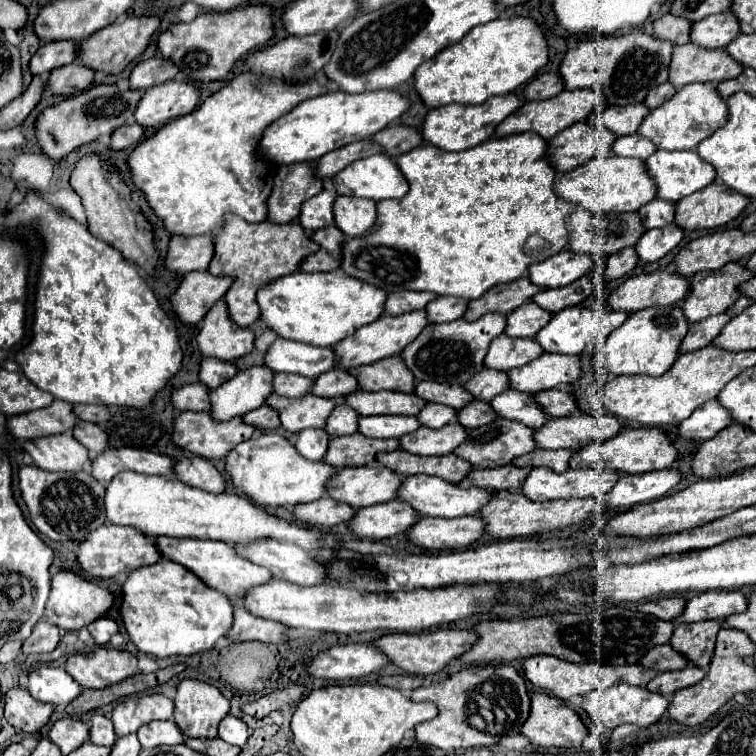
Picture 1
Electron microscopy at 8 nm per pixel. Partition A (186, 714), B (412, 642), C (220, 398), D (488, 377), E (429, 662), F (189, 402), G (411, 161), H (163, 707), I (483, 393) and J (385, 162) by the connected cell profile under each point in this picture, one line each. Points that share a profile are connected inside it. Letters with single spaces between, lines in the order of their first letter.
A
B E
C
D I
F
G
H
J

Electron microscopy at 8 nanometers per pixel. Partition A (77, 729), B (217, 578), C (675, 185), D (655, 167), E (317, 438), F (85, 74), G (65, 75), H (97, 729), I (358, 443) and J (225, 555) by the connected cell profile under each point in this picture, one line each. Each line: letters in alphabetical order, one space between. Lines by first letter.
A
B J
C D
E
F G
H
I

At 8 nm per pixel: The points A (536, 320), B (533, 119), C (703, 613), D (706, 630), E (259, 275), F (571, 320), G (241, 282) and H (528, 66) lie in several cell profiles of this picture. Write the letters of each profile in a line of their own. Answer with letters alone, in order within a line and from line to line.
A
B
C
D
E G
F
H

